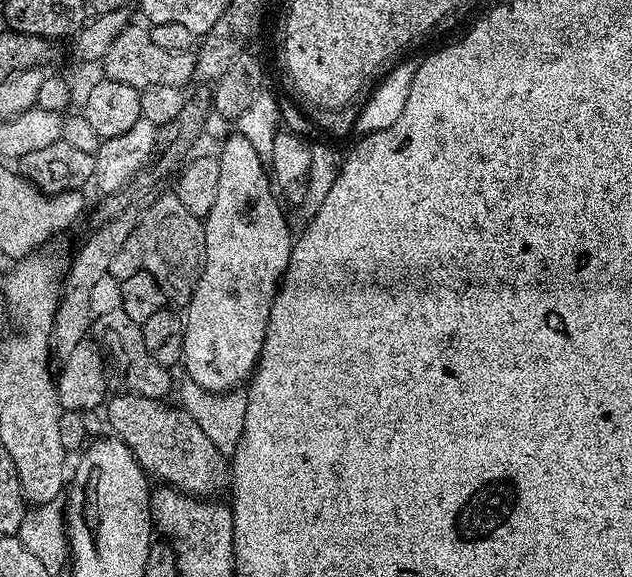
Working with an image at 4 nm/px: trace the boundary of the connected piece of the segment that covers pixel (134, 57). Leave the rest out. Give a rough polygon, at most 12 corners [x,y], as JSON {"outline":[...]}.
{"outline":[[126,26],[102,60],[103,78],[143,89],[185,88],[195,54]]}

